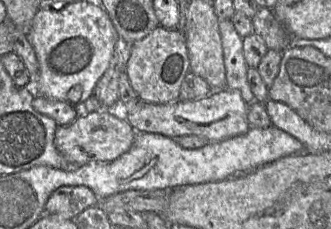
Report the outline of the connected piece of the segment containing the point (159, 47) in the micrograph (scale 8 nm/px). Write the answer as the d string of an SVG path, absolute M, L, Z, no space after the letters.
M160 25L131 44L126 74L138 99L151 104L166 104L180 99L181 84L190 71L190 59L184 33Z

